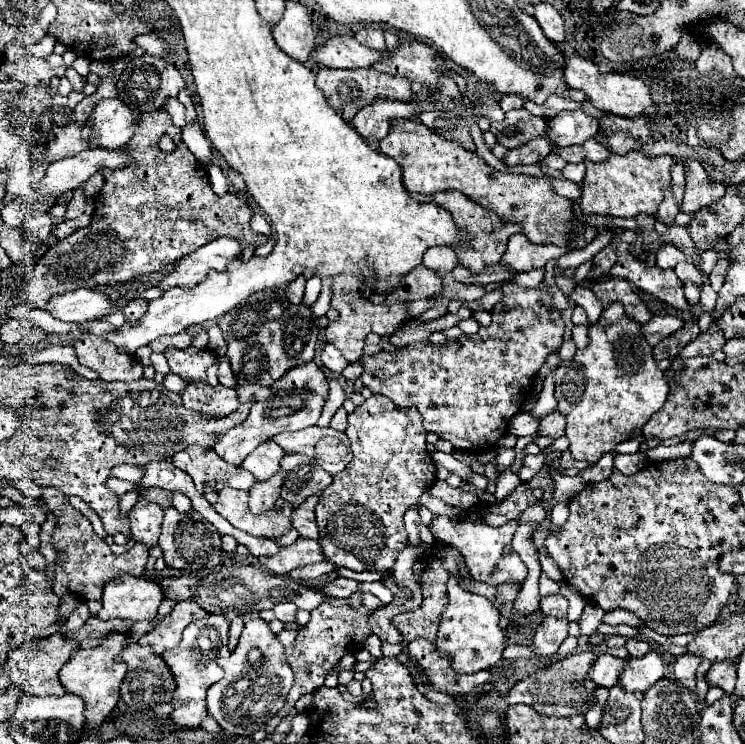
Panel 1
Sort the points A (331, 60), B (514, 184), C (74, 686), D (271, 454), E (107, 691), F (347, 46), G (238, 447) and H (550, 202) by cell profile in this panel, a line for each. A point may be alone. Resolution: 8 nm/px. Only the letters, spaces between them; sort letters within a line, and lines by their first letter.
A F
B H
C E
D
G

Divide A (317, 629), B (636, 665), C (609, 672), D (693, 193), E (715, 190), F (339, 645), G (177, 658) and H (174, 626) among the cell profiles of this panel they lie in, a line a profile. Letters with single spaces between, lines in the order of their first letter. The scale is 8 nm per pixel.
A F
B
C
D E
G
H

